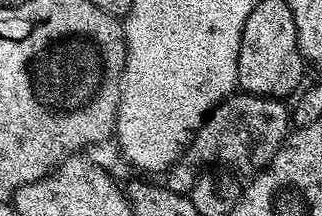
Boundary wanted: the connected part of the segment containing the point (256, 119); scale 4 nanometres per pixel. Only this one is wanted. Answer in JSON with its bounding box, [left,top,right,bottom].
[166,91,290,195]

